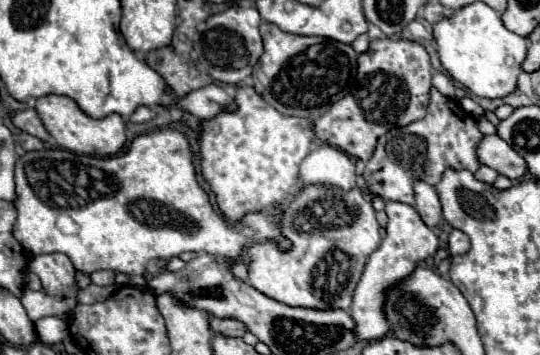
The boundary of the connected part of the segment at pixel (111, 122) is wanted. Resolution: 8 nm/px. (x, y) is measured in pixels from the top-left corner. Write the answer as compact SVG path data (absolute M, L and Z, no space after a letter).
M44 95L36 99L36 111L46 127L46 131L56 139L56 143L68 151L84 153L84 155L96 155L106 157L120 151L120 147L126 143L126 131L124 121L120 115L112 113L104 119L92 119L88 117L74 99L66 95Z

